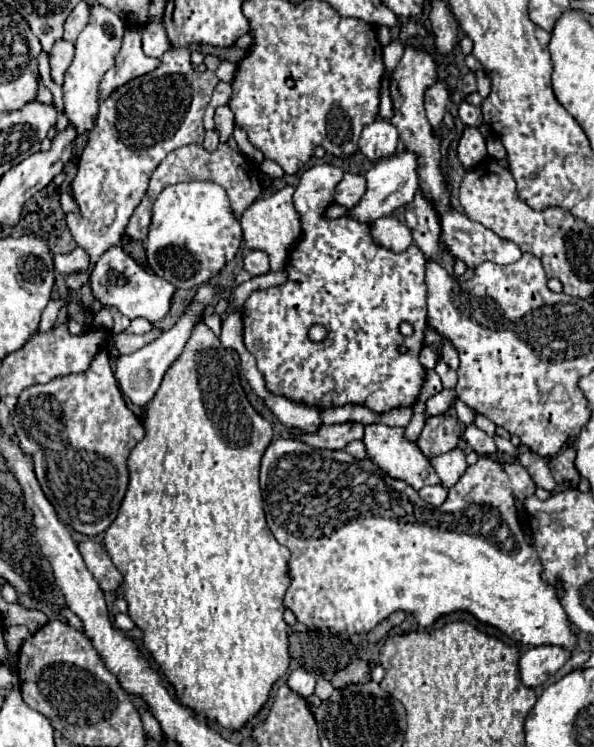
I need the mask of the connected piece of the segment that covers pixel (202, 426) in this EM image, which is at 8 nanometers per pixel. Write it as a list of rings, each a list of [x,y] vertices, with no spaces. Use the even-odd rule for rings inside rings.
[[[201,322],[195,326],[189,342],[185,344],[179,360],[167,370],[163,376],[161,388],[153,396],[153,400],[147,406],[147,420],[145,420],[145,438],[131,450],[129,456],[129,488],[121,502],[119,514],[113,520],[113,524],[107,528],[103,544],[107,554],[111,556],[113,564],[123,576],[123,594],[129,604],[127,614],[135,622],[135,626],[143,632],[143,648],[151,654],[159,670],[165,674],[169,684],[175,688],[177,700],[191,708],[197,714],[207,716],[207,720],[213,720],[215,724],[227,728],[227,730],[239,730],[243,728],[253,716],[259,714],[263,704],[269,698],[269,692],[273,684],[287,672],[289,668],[289,640],[287,640],[287,624],[283,620],[283,596],[285,590],[291,584],[287,564],[291,552],[281,546],[267,522],[263,512],[263,497],[259,488],[259,464],[263,458],[265,448],[269,446],[273,438],[271,424],[249,404],[239,376],[237,376],[237,362],[233,360],[231,352],[225,350],[219,342],[219,338]]]

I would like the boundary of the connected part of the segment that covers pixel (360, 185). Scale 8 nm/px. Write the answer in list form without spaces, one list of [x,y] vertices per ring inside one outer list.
[[[345,172],[345,174],[343,174],[343,180],[335,186],[333,204],[351,208],[351,206],[355,206],[355,204],[361,200],[363,192],[365,192],[365,178],[359,176],[359,174]]]

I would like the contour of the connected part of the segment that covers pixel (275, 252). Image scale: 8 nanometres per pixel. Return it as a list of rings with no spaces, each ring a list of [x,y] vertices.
[[[287,185],[283,190],[267,196],[267,198],[259,198],[257,202],[253,202],[245,210],[245,214],[241,218],[243,238],[245,238],[247,246],[253,250],[263,250],[269,254],[271,272],[277,272],[285,266],[289,246],[293,244],[293,238],[301,232],[301,220],[299,220],[299,214],[295,210],[295,204],[293,204],[293,192],[295,192],[295,187]]]

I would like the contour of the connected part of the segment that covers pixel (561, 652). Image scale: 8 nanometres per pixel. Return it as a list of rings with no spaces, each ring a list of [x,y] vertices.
[[[551,644],[525,650],[521,660],[519,660],[523,684],[529,686],[529,688],[541,686],[569,658],[571,658],[571,652],[567,652],[567,648],[559,648],[559,646],[551,646]]]

